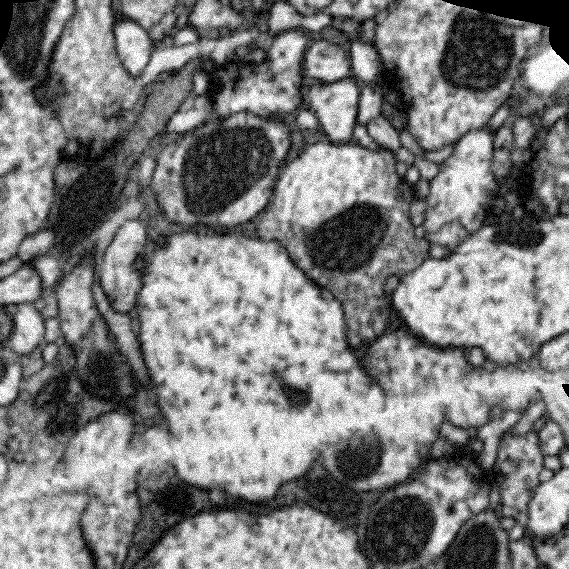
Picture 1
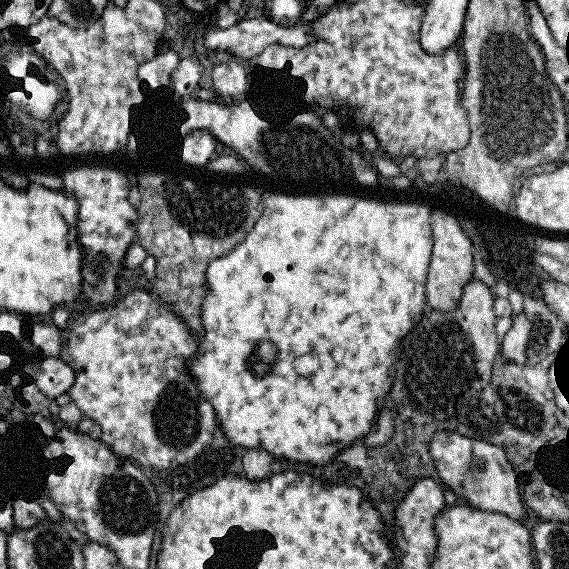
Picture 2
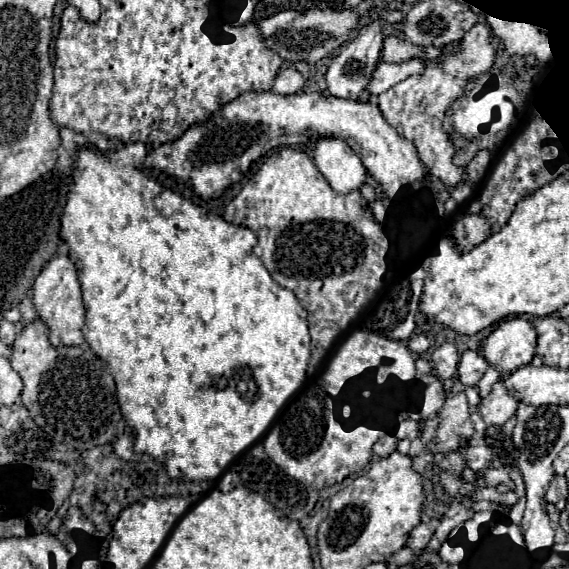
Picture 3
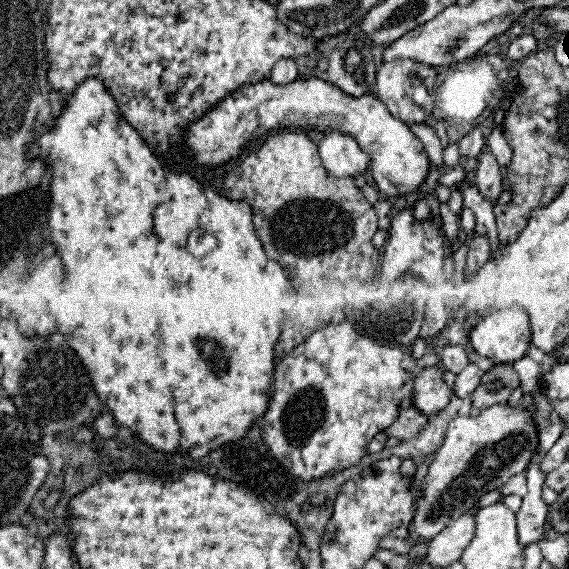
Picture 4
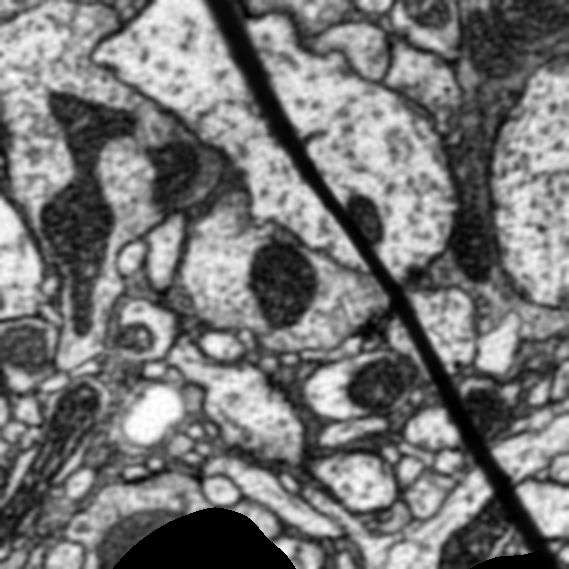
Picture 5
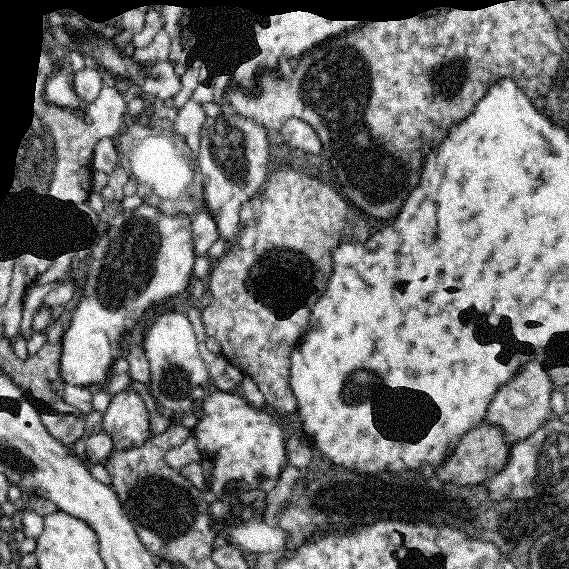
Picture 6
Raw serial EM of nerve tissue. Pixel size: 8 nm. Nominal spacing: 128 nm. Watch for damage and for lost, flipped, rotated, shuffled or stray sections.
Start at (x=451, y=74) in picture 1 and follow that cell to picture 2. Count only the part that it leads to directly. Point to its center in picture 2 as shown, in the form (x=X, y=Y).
(x=100, y=67)

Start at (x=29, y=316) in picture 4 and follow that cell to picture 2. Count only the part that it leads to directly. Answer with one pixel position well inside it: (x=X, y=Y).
(x=452, y=267)

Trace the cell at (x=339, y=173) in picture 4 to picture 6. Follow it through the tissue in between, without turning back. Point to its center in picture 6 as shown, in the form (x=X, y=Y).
(x=205, y=233)

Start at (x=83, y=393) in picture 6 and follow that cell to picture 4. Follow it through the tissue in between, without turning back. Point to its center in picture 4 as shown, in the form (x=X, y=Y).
(x=452, y=358)

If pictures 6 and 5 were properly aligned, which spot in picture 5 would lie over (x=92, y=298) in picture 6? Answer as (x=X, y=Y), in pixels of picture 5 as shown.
(x=300, y=467)

